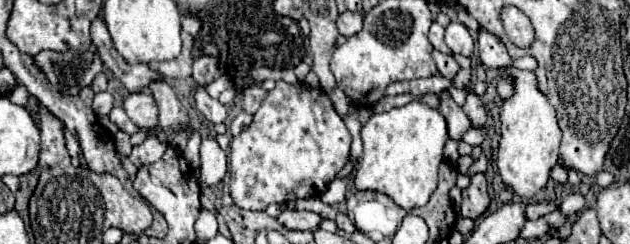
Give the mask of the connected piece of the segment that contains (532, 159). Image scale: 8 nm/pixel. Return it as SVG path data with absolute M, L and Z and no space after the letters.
M513 67L504 69L515 79L513 98L503 102L501 110L501 138L497 148L497 172L501 182L521 198L531 198L541 192L549 180L551 168L559 158L559 126L555 122L555 108L535 86L535 74Z

